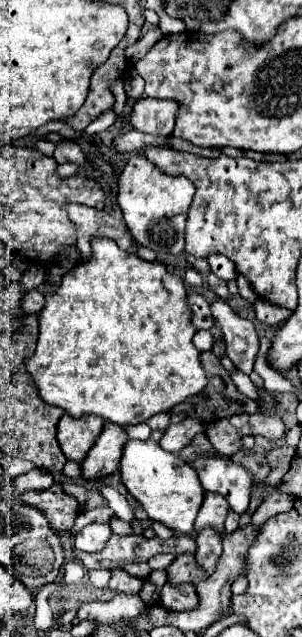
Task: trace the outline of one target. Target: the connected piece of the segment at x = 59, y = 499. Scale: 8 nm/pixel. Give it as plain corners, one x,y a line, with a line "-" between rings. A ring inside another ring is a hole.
58,483
52,485
52,489
28,491
20,497
20,501
32,507
38,507
42,513
46,513
56,533
62,533
74,525
78,501
72,495
64,493
64,489

